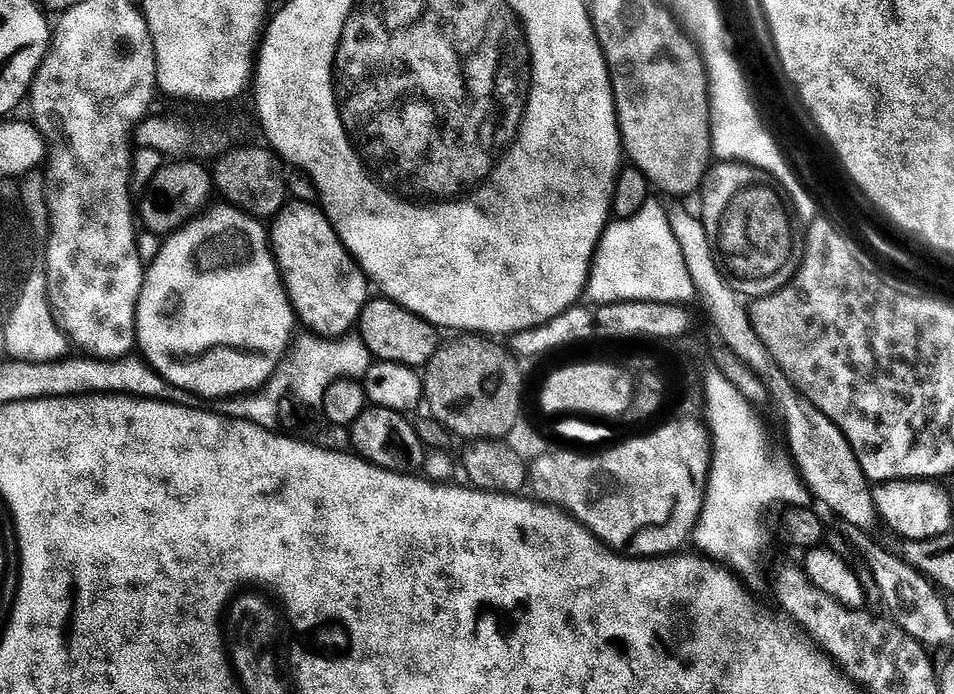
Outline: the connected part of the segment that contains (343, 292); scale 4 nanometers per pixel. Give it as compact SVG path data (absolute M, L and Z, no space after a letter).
M308 210L288 211L281 211L271 221L272 228L270 224L270 255L280 274L284 295L295 319L299 323L301 320L312 334L320 338L340 338L336 336L344 336L357 327L362 300L356 297L355 286L320 237L321 221L316 221Z

